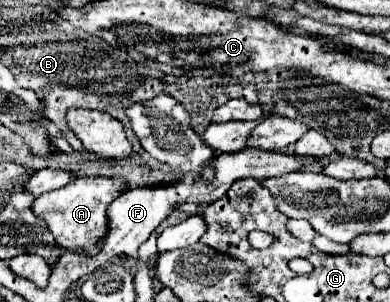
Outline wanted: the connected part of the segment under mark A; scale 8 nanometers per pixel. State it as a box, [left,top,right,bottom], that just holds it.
[31,178,125,254]

